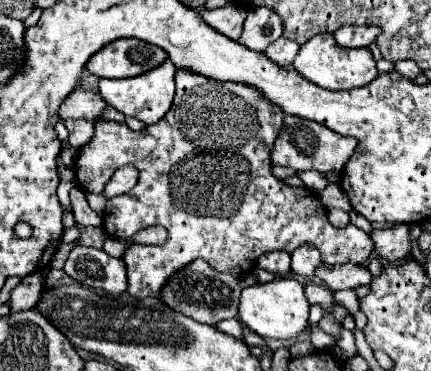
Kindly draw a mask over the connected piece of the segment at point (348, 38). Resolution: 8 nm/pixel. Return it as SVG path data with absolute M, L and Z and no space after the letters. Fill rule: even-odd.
M343 26L335 32L335 40L343 48L367 48L381 34L379 26Z

